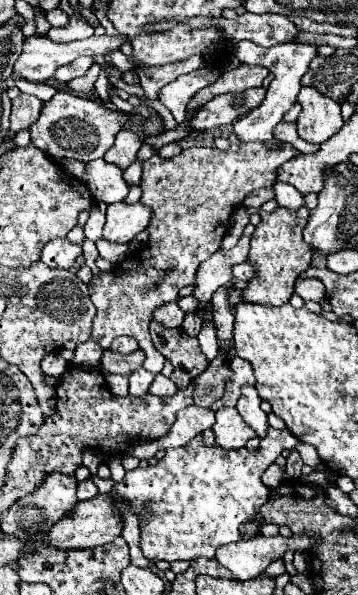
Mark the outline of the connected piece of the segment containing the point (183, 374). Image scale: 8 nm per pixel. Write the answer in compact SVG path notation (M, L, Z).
M152 321L150 335L152 335L154 347L166 359L172 361L174 373L170 375L170 379L176 383L178 389L186 387L186 383L190 383L190 379L198 377L206 369L208 359L200 351L198 339L186 335L184 329L166 329L160 323Z

